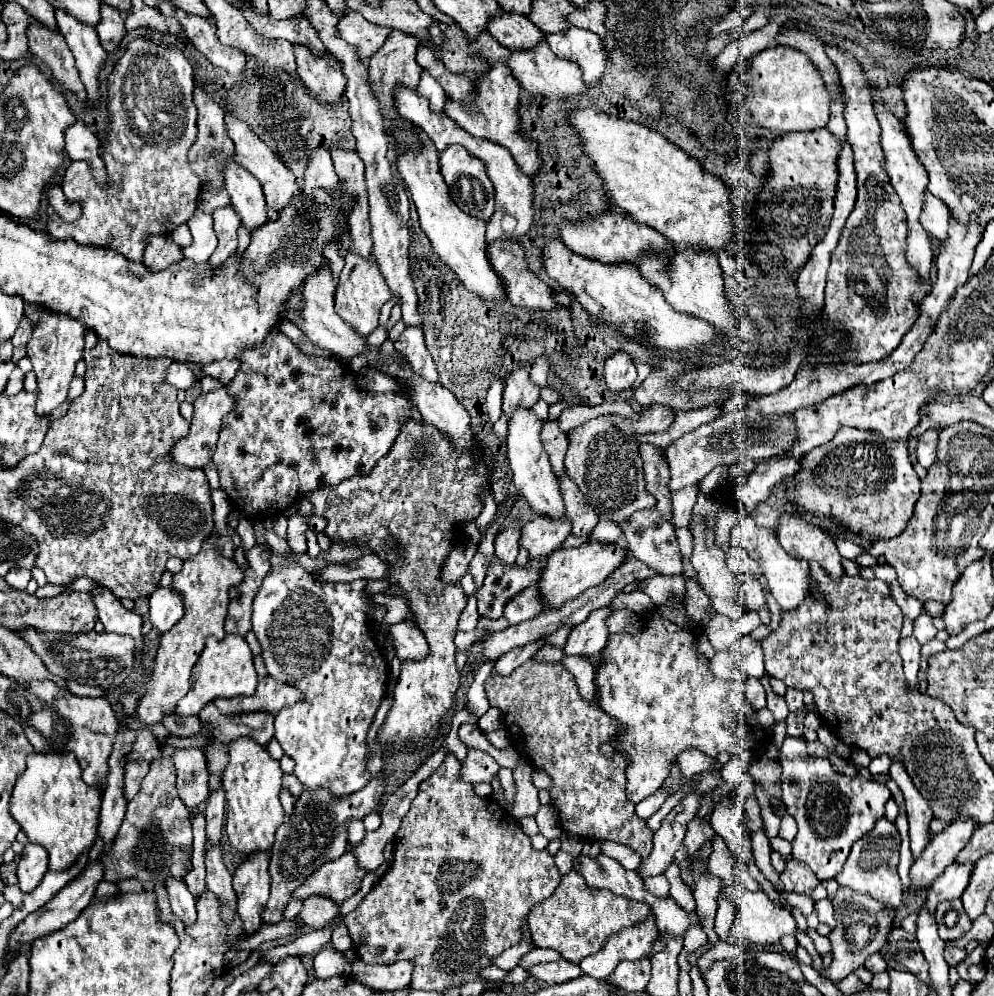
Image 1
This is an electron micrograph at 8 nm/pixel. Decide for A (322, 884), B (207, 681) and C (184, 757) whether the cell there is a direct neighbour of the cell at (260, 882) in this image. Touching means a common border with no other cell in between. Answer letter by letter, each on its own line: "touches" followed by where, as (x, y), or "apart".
A: apart
B: apart
C: apart

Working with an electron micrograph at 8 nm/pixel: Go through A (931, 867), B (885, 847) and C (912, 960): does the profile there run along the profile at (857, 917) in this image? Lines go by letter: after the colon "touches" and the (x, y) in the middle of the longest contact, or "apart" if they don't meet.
A: apart
B: touches (864, 893)
C: touches (885, 937)

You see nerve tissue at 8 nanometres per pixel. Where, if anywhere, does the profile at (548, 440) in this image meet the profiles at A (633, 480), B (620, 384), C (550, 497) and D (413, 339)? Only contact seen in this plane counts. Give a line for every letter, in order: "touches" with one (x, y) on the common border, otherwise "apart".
A: touches (566, 454)
B: apart
C: touches (547, 453)
D: apart

